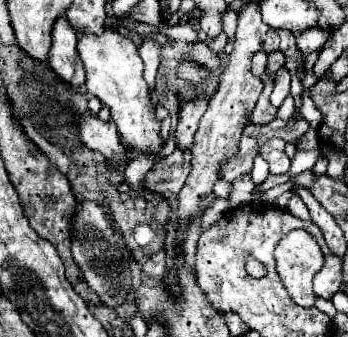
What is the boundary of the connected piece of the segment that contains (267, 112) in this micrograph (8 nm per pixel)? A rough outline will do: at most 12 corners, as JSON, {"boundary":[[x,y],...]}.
{"boundary":[[267,70],[260,78],[265,87],[251,114],[255,124],[276,118],[277,108],[269,102],[274,81]]}

